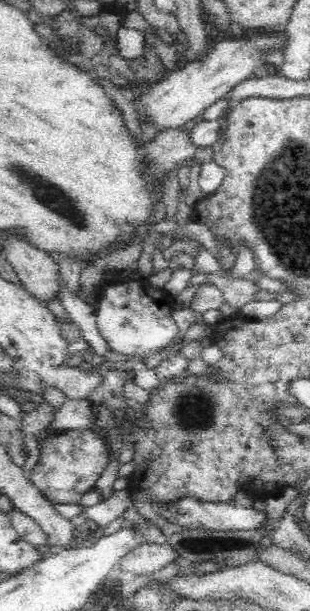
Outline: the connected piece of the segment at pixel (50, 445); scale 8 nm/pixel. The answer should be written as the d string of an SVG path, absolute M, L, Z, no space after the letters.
M98 426L92 430L54 430L40 445L40 459L29 475L35 487L55 504L79 503L79 498L91 488L95 488L101 474L111 461L111 451Z

